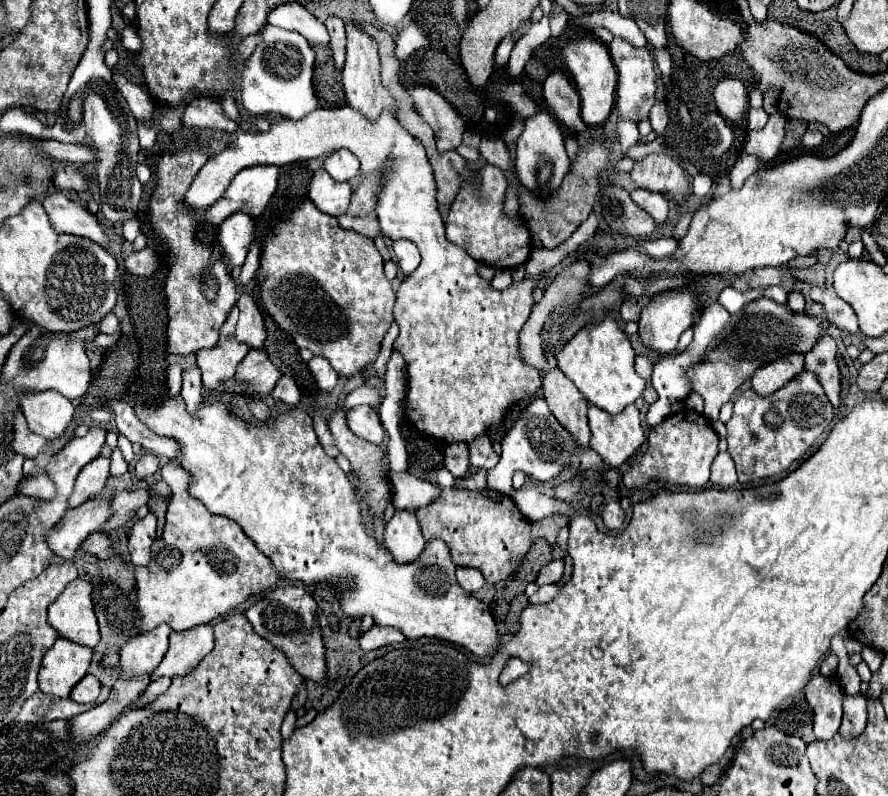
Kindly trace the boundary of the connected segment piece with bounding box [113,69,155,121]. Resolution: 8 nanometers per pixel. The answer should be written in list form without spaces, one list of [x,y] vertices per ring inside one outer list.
[[[114,69],[114,83],[122,91],[122,95],[128,103],[128,108],[138,121],[148,121],[153,115],[155,105],[147,92],[128,82],[116,69]]]

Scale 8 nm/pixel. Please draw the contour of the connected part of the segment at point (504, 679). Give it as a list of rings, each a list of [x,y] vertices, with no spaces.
[[[512,659],[506,663],[506,667],[502,669],[502,675],[500,675],[500,683],[506,685],[508,681],[514,681],[518,677],[522,677],[526,671],[528,671],[528,663],[522,663],[520,659]]]

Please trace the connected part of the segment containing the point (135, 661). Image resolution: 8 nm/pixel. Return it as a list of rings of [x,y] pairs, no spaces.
[[[162,623],[156,629],[148,633],[140,633],[138,637],[130,639],[120,649],[122,673],[124,675],[152,673],[168,649],[170,633],[172,633],[172,627],[168,627],[168,623]]]

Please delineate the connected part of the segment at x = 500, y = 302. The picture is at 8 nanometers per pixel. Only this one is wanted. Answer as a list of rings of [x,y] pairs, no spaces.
[[[350,107],[316,109],[298,121],[278,121],[268,133],[240,133],[198,171],[186,193],[186,203],[194,209],[208,209],[244,167],[284,167],[344,147],[360,159],[364,175],[376,169],[386,171],[376,205],[384,237],[408,239],[418,245],[422,255],[422,265],[398,287],[394,305],[394,321],[400,327],[394,349],[404,357],[408,373],[406,419],[416,431],[446,445],[472,443],[502,425],[510,407],[528,403],[542,387],[538,371],[520,359],[518,339],[532,313],[532,291],[538,287],[538,279],[526,277],[504,291],[496,291],[490,281],[480,277],[478,263],[446,239],[424,147],[388,111],[370,123]]]

